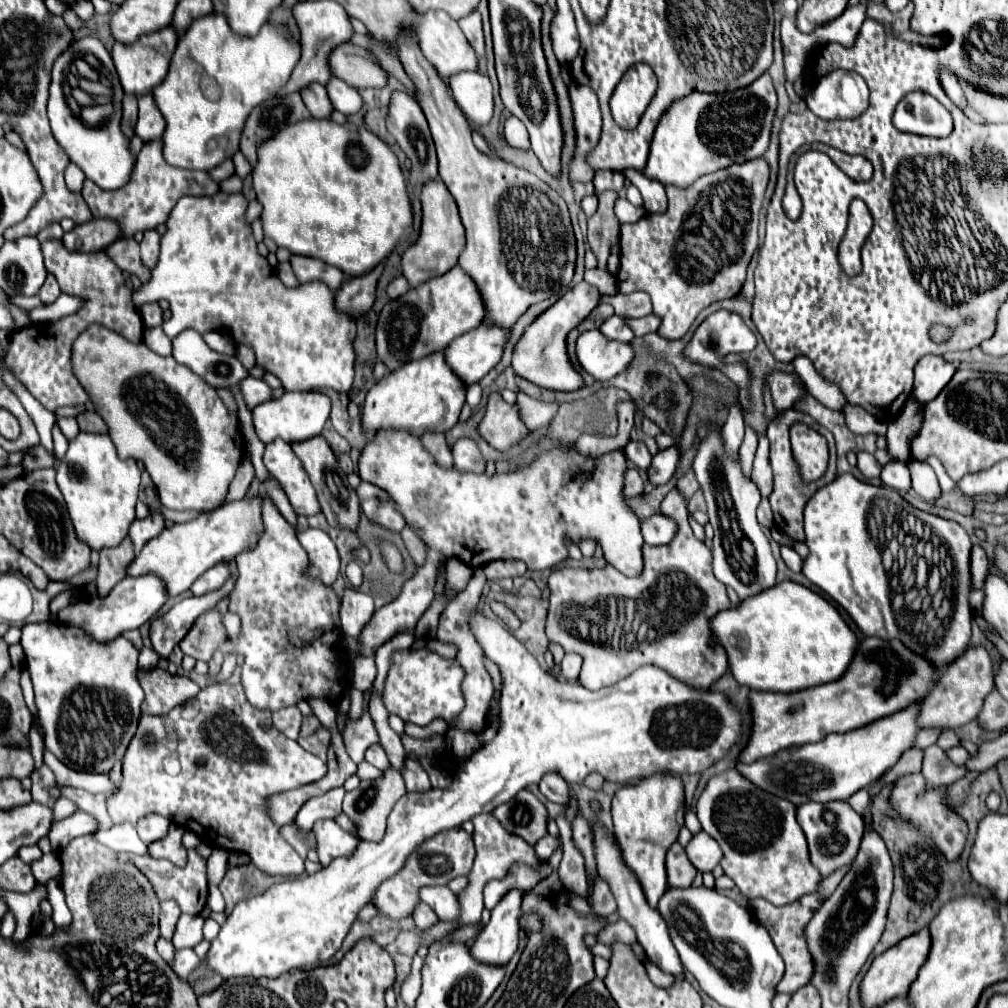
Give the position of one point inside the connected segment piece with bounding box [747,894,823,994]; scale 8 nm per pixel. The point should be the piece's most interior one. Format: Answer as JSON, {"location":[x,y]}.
{"location":[785,924]}

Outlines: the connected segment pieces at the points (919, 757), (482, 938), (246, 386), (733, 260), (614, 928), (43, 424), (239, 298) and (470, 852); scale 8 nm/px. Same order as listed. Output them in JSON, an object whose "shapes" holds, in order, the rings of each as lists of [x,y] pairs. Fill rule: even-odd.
{"shapes":[[[[923,748],[907,750],[907,752],[901,756],[903,760],[899,760],[895,768],[891,768],[877,784],[873,784],[873,786],[869,788],[871,796],[875,796],[883,784],[891,784],[893,780],[897,780],[897,776],[901,776],[903,772],[905,772],[905,774],[907,774],[907,772],[919,772],[919,770],[921,770],[921,762],[923,762],[923,752],[925,752]]],[[[511,890],[491,910],[491,920],[481,930],[481,934],[477,936],[475,944],[469,948],[469,954],[473,958],[477,958],[477,962],[483,962],[487,966],[507,966],[509,964],[509,960],[515,954],[517,944],[519,944],[519,924],[517,924],[517,918],[521,914],[521,896],[523,896],[521,890]]],[[[251,374],[239,386],[241,386],[243,398],[245,398],[245,404],[247,404],[249,410],[253,410],[255,406],[259,406],[261,402],[265,402],[265,400],[271,398],[271,388],[263,380],[253,378]]],[[[763,156],[747,160],[743,164],[733,164],[731,168],[717,170],[713,174],[701,176],[693,186],[679,190],[669,188],[669,208],[661,214],[645,215],[635,224],[621,224],[619,246],[621,246],[621,266],[617,272],[619,292],[631,294],[635,290],[645,290],[653,300],[653,314],[661,318],[657,334],[667,340],[683,338],[697,318],[697,314],[711,302],[733,298],[739,294],[751,256],[757,250],[757,226],[759,212],[763,206],[763,194],[769,182],[769,164]]],[[[619,918],[613,924],[603,926],[597,934],[595,934],[597,942],[601,944],[613,944],[613,942],[623,942],[623,944],[633,944],[635,942],[635,930],[623,920]]],[[[3,374],[3,378],[7,378],[7,386],[11,386],[11,392],[21,400],[23,408],[29,412],[29,416],[33,418],[37,432],[41,436],[41,444],[53,454],[53,440],[51,440],[51,428],[55,424],[55,414],[49,412],[39,400],[35,400],[31,396],[31,392],[19,384],[19,378],[15,378],[13,374]]],[[[241,192],[183,196],[167,218],[167,232],[161,238],[159,262],[151,272],[149,282],[133,290],[133,304],[141,308],[143,304],[165,298],[171,304],[173,314],[171,320],[163,322],[163,330],[169,338],[175,338],[185,328],[195,328],[199,334],[211,330],[229,332],[237,346],[253,346],[257,366],[275,374],[287,392],[333,388],[347,394],[355,376],[353,340],[357,336],[357,322],[343,318],[343,314],[335,310],[335,292],[329,286],[323,286],[323,282],[307,282],[295,288],[285,286],[267,258],[257,252],[257,242],[245,220],[245,212],[247,198]]],[[[457,826],[455,830],[447,830],[447,834],[435,834],[435,838],[429,838],[407,858],[407,866],[395,874],[395,878],[387,878],[387,882],[379,884],[379,890],[375,890],[375,898],[371,898],[371,904],[379,910],[381,916],[389,920],[401,920],[407,916],[413,916],[415,906],[421,902],[419,892],[425,886],[445,886],[457,876],[467,876],[471,872],[475,858],[475,846],[473,838]]]]}

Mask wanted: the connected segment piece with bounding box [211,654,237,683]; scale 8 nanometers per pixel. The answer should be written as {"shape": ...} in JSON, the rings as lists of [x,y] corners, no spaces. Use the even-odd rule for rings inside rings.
{"shape":[[[228,654],[224,659],[221,671],[216,676],[211,677],[213,683],[219,683],[228,679],[237,666],[237,655]]]}

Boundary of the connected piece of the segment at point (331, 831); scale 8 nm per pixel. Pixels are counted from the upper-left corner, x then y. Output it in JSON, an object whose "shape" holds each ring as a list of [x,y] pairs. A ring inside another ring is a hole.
{"shape":[[[317,820],[313,826],[313,834],[317,842],[319,862],[323,866],[343,854],[351,854],[351,850],[355,850],[357,846],[357,838],[339,828],[335,820]]]}

